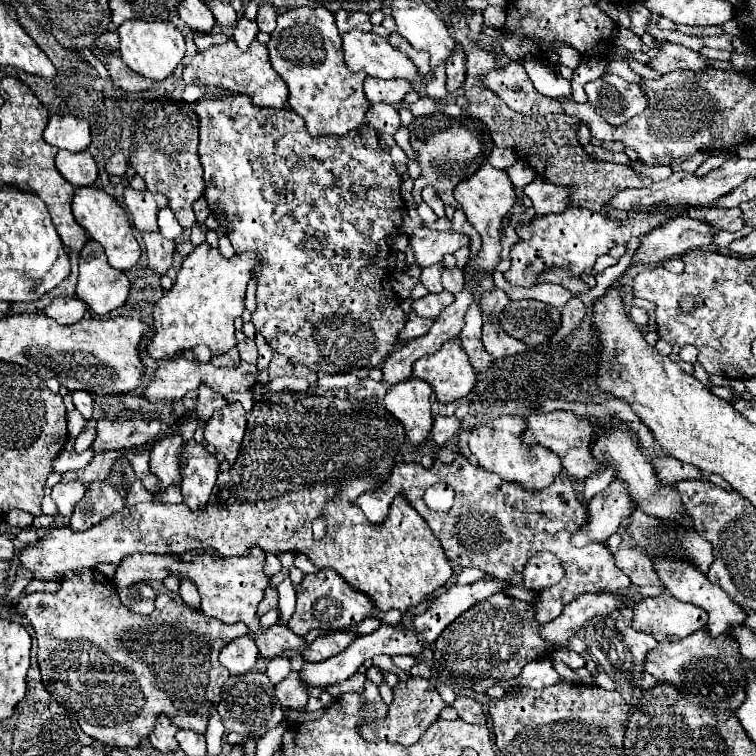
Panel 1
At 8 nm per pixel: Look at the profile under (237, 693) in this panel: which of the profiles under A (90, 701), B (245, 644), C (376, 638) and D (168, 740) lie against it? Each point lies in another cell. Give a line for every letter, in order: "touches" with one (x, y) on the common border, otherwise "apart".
A: touches (221, 689)
B: touches (243, 673)
C: apart
D: apart

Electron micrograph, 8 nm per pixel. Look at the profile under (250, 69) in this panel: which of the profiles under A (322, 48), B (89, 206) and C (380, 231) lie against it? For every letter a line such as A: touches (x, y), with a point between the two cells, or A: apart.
A: touches (278, 74)
B: apart
C: touches (240, 93)

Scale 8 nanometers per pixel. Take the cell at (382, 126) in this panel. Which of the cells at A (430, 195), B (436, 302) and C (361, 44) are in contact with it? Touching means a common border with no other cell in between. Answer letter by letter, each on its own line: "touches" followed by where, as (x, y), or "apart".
A: apart
B: apart
C: apart

